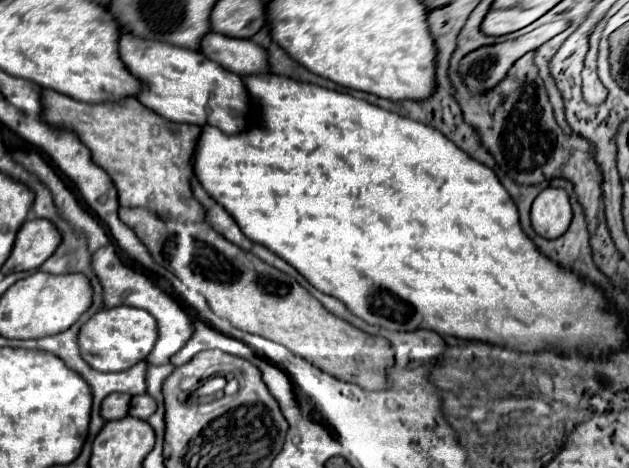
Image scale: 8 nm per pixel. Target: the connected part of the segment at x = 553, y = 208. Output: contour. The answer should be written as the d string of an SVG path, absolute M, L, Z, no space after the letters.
M544 187L532 205L532 227L546 239L560 237L572 221L570 197L564 189Z

